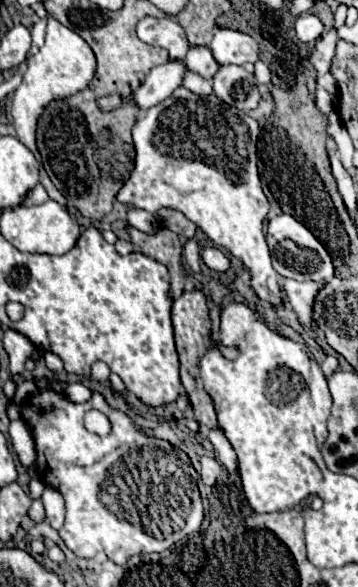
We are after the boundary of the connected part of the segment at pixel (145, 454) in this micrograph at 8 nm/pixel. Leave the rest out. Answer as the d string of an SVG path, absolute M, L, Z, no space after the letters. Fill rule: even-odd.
M42 388L22 404L22 418L28 426L32 420L30 432L36 444L36 470L40 480L46 482L48 488L58 490L66 500L66 522L64 528L60 528L60 538L78 558L94 558L98 552L106 552L112 562L124 564L140 552L164 552L174 542L200 528L204 512L198 486L188 474L190 458L184 452L176 452L170 442L154 436L148 440L148 446L138 448L138 440L144 432L122 410L112 408L100 392L92 392L90 400L84 404L76 404L62 392ZM92 408L104 412L112 422L112 432L106 438L84 428L84 414Z

